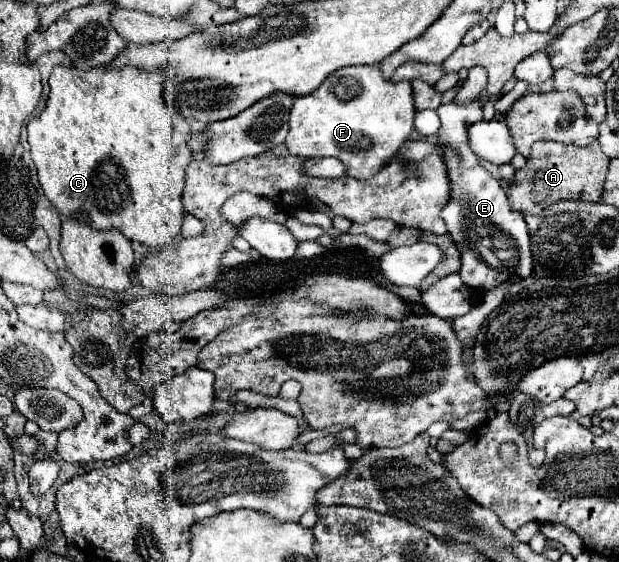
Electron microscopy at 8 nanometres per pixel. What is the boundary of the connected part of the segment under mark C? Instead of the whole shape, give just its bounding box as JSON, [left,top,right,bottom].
[21,65,193,249]

